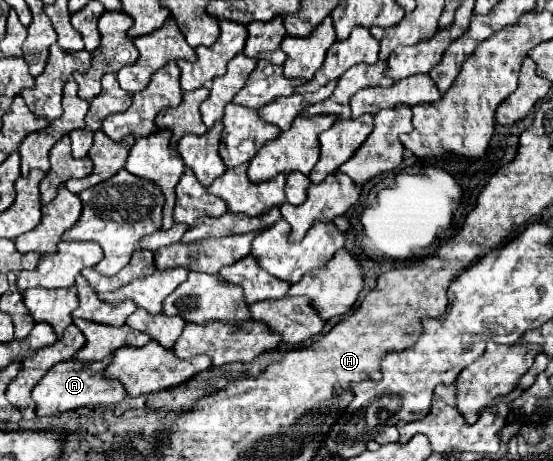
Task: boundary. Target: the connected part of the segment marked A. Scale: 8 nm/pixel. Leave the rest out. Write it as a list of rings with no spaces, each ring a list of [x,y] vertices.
[[[110,357],[100,361],[100,363],[80,363],[80,361],[64,361],[54,365],[52,369],[46,371],[46,375],[40,379],[40,383],[36,383],[36,387],[32,389],[32,401],[36,405],[36,415],[44,417],[44,415],[60,415],[78,407],[86,407],[86,405],[112,405],[122,401],[124,395],[124,387],[120,387],[120,383],[108,383],[100,371],[104,365],[110,363]]]

